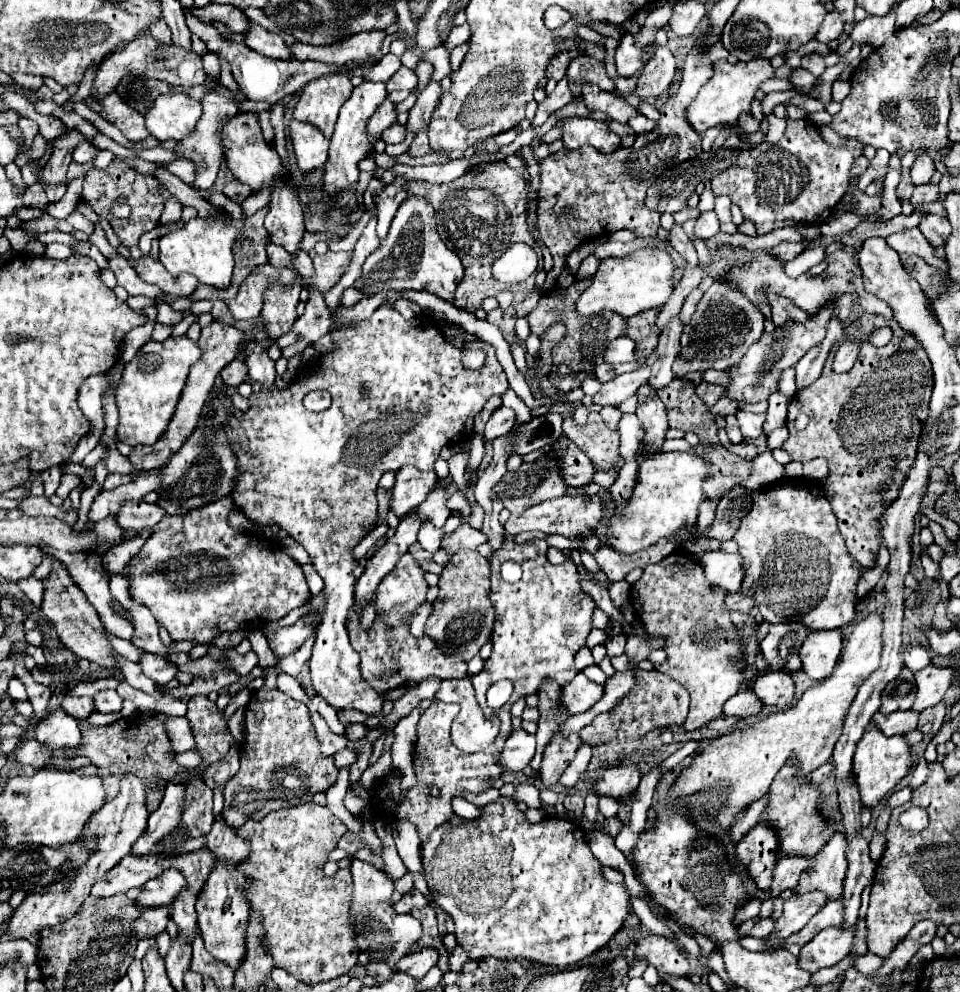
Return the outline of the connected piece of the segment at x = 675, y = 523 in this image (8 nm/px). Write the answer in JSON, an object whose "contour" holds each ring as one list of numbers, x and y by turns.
{"contour":[[659,452,653,458,643,460,639,464,637,486,627,510,623,512,623,516,615,514,611,518,609,536,607,536,611,546,617,548,619,552,633,554,633,552,639,552,641,548,653,546,661,538,677,538,681,530,693,528,697,524,699,504,703,502,703,484,707,482,709,476,711,476,711,464,705,462,705,458,701,458,699,454,691,454,691,452]]}

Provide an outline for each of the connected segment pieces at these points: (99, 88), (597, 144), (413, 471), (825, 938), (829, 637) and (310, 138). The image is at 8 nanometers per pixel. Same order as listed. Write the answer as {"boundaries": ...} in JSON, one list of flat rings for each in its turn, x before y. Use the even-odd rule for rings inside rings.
{"boundaries":[[[141,36,141,40,135,40,133,44,127,44,123,50,119,52,113,52,109,54,99,70,97,70,97,76,93,80,93,94,91,100,95,98,103,98,111,92,115,92,117,84,121,82,123,76,127,74,133,74,133,76,145,76,145,78,157,78,157,80,165,80,173,86,183,86,183,88,189,88,189,86,197,86,197,84,203,84,205,82,205,72,203,72,203,64,201,64,201,58,193,52,193,50,183,50,183,48,175,48,173,42,171,44,159,44,157,40,153,40,151,36]],[[567,118,563,122,565,148,577,150,583,144,591,144,603,154,611,154,621,146,621,138,613,134,605,122,593,118]],[[401,468,395,478,393,486,393,496,391,496,391,512,397,514,399,518,407,514,411,508,421,504,425,500,425,492,437,484,437,474,435,470,421,472,417,468]],[[833,926,821,930,811,942,807,942,799,952,799,964,807,972,817,972,819,968,833,966,851,954,855,940,855,926,843,928]],[[817,630,809,632,801,646,803,670,813,680,823,680,833,672,833,666,841,652,841,632,835,630]],[[293,120,289,126,289,136,293,144,293,152,297,158,297,164,303,172,311,172,317,168,323,168,327,160,329,140,317,132,311,124]]]}

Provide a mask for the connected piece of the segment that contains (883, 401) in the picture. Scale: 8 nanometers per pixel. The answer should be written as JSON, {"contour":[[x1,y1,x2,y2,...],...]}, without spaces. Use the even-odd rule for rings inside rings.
{"contour":[[865,313,857,322,853,322,847,327,846,335,850,335,851,330,852,334,858,336,859,340,861,340,861,344,859,344,859,356,857,356,857,360,855,360,855,366,853,366,849,372,841,372,841,374,839,374,839,372,833,372,833,366,831,366,833,360,831,360,831,356,829,356,827,362,825,362,825,366,823,366,823,372,821,372,819,380,813,382,811,386,803,388,801,392,797,392,797,394,793,396,793,400,789,402,789,416,787,416,789,438,787,438,787,442,783,444,783,448,785,448,785,450,791,454,791,458,797,460,797,462,807,462,807,460,813,460,813,458,825,458,825,460,829,462,829,476,825,478,823,490,825,490,827,500,829,500,831,506,833,506,835,516,839,518,839,530,841,530,841,534,843,534,843,538,845,538,845,544,847,544,847,548,849,548,849,554,851,554,857,562,861,562,863,566,873,566,873,564,875,564,875,556,877,556,877,552,879,552,879,540,877,540,877,538,879,538,879,534,881,534,881,528,879,528,877,518,881,518,881,514,883,514,881,498,879,498,877,492,879,492,883,486,893,484,893,482,897,480,897,472,893,472,895,468,897,468,897,470,903,474,903,478,905,478,907,472,909,472,909,468,913,466,913,460,915,460,915,454,917,454,917,444,919,444,919,438,921,438,925,420,927,420,927,416,929,416,929,398,931,398,931,390,933,390,933,374,931,374,929,356,927,356,925,348,921,346,921,342,913,340,915,336,913,336,911,332,902,329,895,319,888,320,880,315],[885,326,892,328,893,338,891,338,891,342,889,342,887,346,877,348,877,346,873,346,873,344,867,340,867,336,871,336,871,332,876,328],[795,414,807,414,807,416,809,416,809,424,805,426,805,430,797,430,797,428,795,428]]}

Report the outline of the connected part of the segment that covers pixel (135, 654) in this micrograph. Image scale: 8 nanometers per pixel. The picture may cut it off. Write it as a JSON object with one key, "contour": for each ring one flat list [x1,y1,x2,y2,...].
{"contour":[[111,636,111,642,113,642,113,646,117,646,117,652,123,654,127,660,131,660,131,662,139,662,141,652,139,652,131,642,121,640,121,638,117,638,117,636]]}

